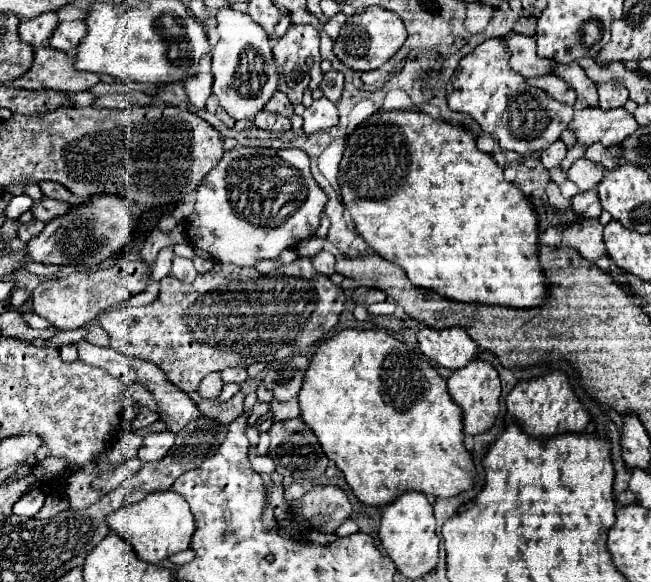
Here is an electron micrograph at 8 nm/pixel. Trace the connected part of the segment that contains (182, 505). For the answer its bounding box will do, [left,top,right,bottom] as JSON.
[106,490,194,564]

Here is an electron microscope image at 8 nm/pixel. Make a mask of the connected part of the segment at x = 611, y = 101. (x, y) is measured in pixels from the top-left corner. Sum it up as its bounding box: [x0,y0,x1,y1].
[598,82,628,110]

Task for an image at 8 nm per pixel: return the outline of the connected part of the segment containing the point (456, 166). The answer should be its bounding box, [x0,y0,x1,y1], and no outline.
[340,110,548,308]

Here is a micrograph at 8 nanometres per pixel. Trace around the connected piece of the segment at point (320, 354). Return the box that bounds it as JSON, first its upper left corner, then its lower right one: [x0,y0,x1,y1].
[298,328,476,506]

